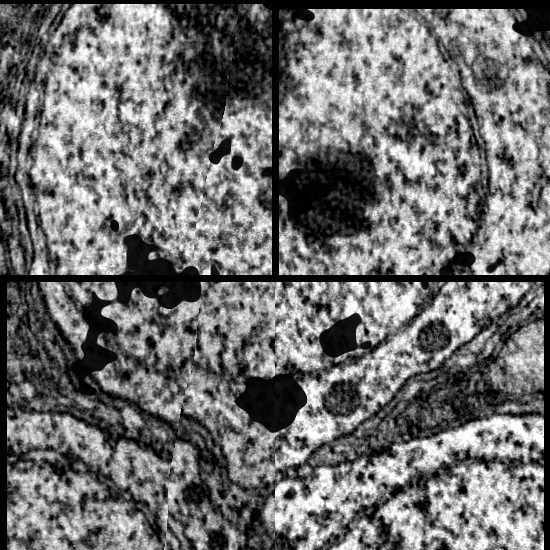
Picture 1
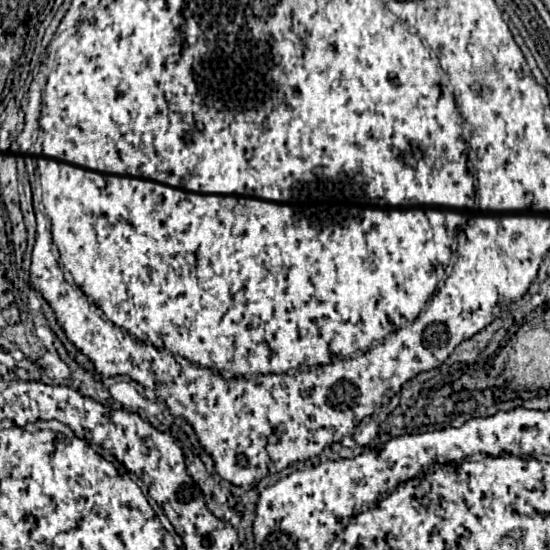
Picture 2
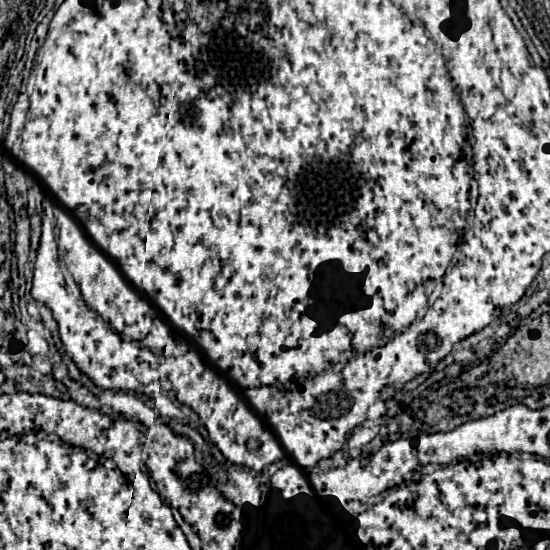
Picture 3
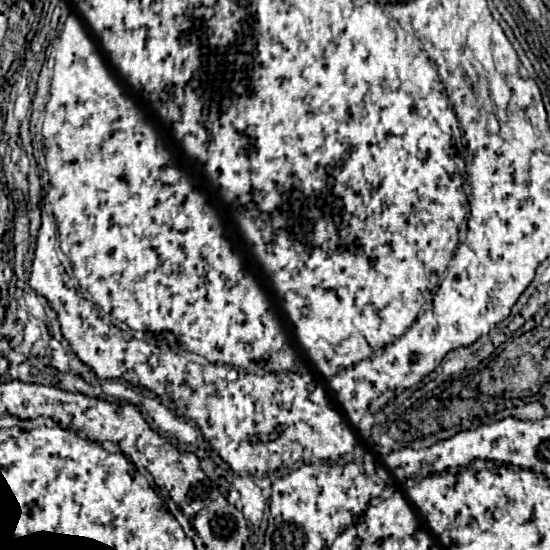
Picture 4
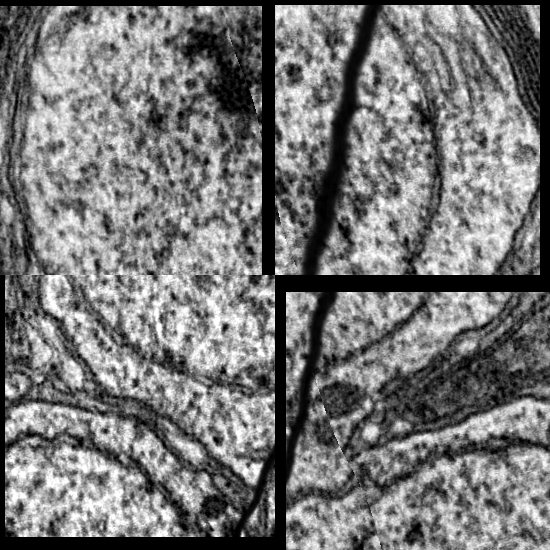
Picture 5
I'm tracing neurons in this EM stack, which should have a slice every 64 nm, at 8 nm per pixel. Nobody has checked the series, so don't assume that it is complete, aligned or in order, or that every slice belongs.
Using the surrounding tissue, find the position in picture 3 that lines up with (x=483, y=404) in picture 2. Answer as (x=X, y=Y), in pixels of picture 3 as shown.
(x=480, y=406)

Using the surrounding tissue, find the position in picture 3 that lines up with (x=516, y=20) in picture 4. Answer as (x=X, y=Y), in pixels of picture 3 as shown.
(x=523, y=8)

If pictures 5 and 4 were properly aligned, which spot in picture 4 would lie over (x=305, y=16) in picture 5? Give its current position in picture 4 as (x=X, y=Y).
(x=303, y=26)

